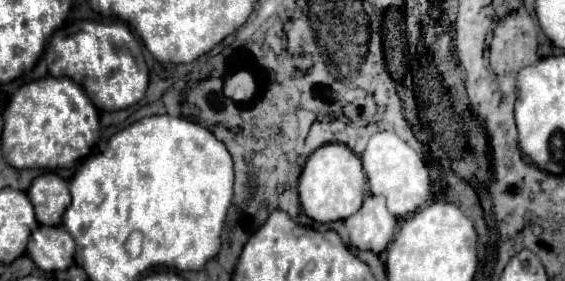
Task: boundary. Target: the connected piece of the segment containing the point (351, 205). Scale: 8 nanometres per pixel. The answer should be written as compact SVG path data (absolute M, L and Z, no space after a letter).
M324 144L306 160L306 166L302 170L300 184L298 184L302 210L306 212L306 216L322 224L346 220L348 216L360 210L366 184L368 184L368 178L362 170L362 162L348 146Z

